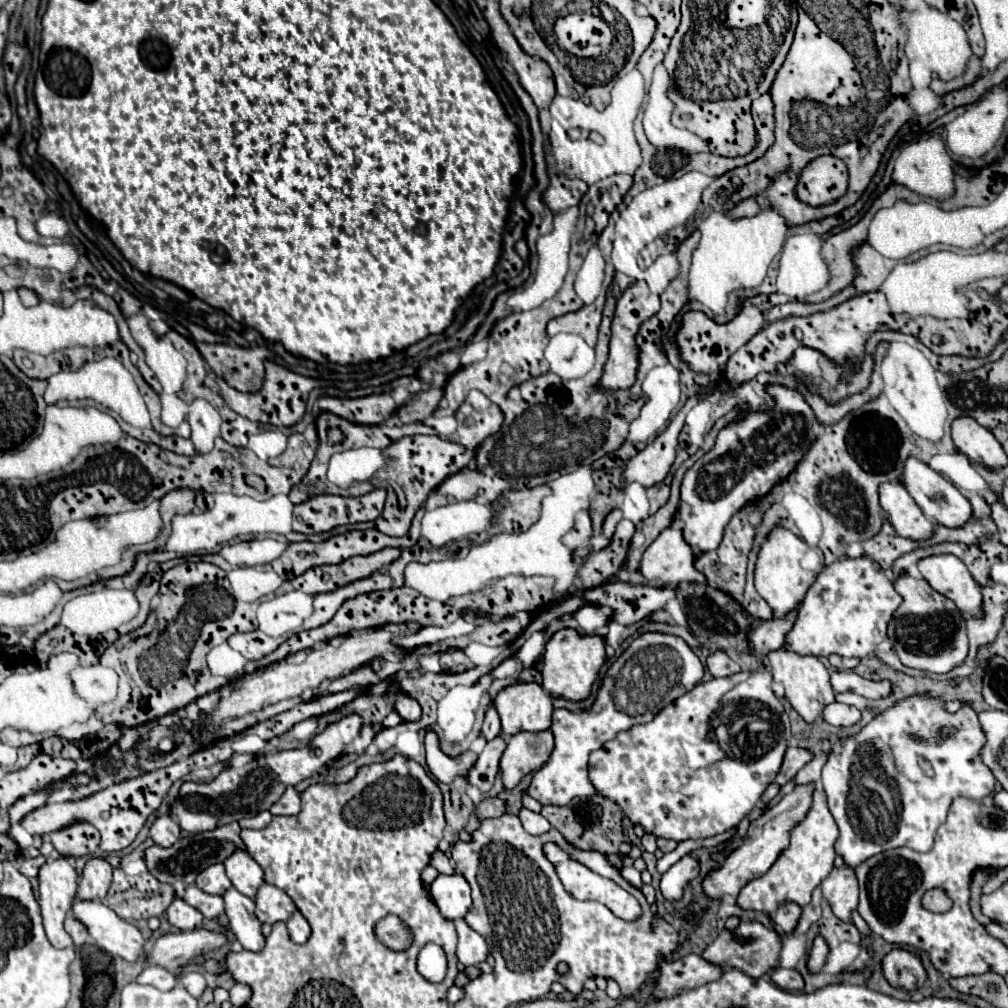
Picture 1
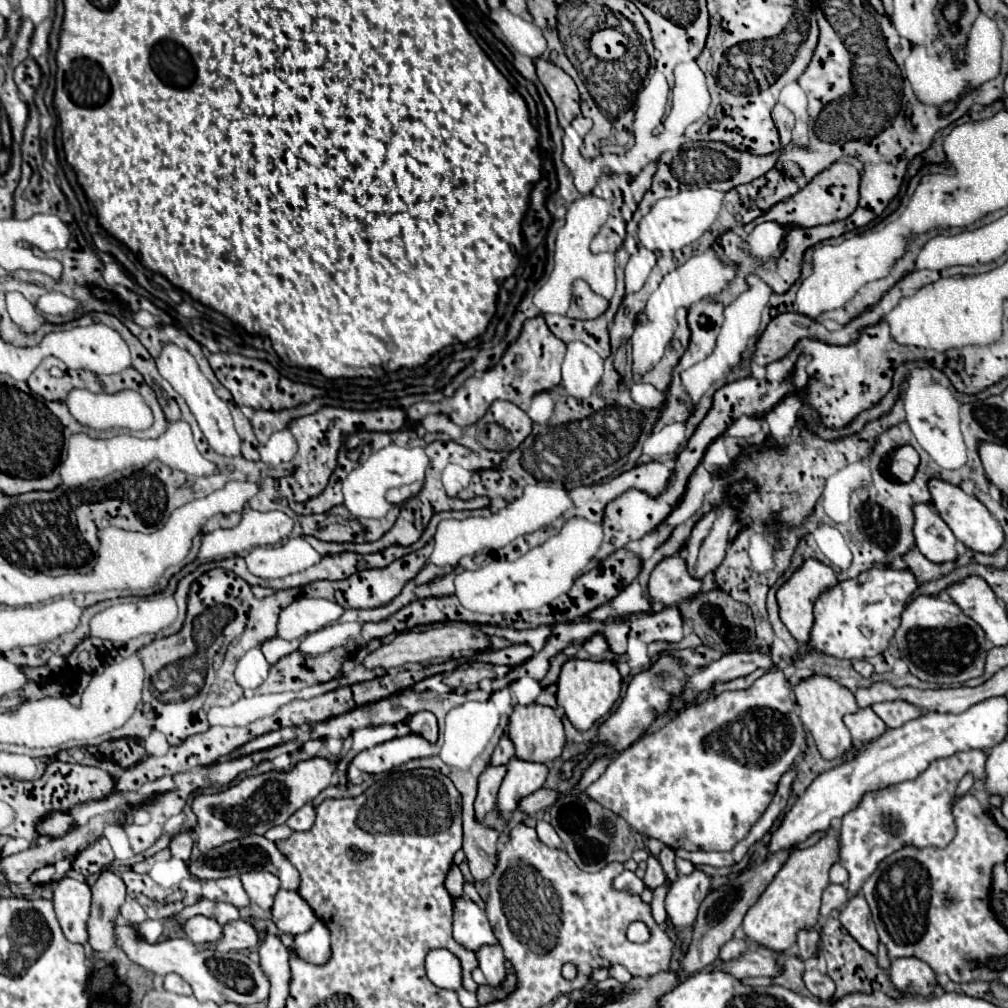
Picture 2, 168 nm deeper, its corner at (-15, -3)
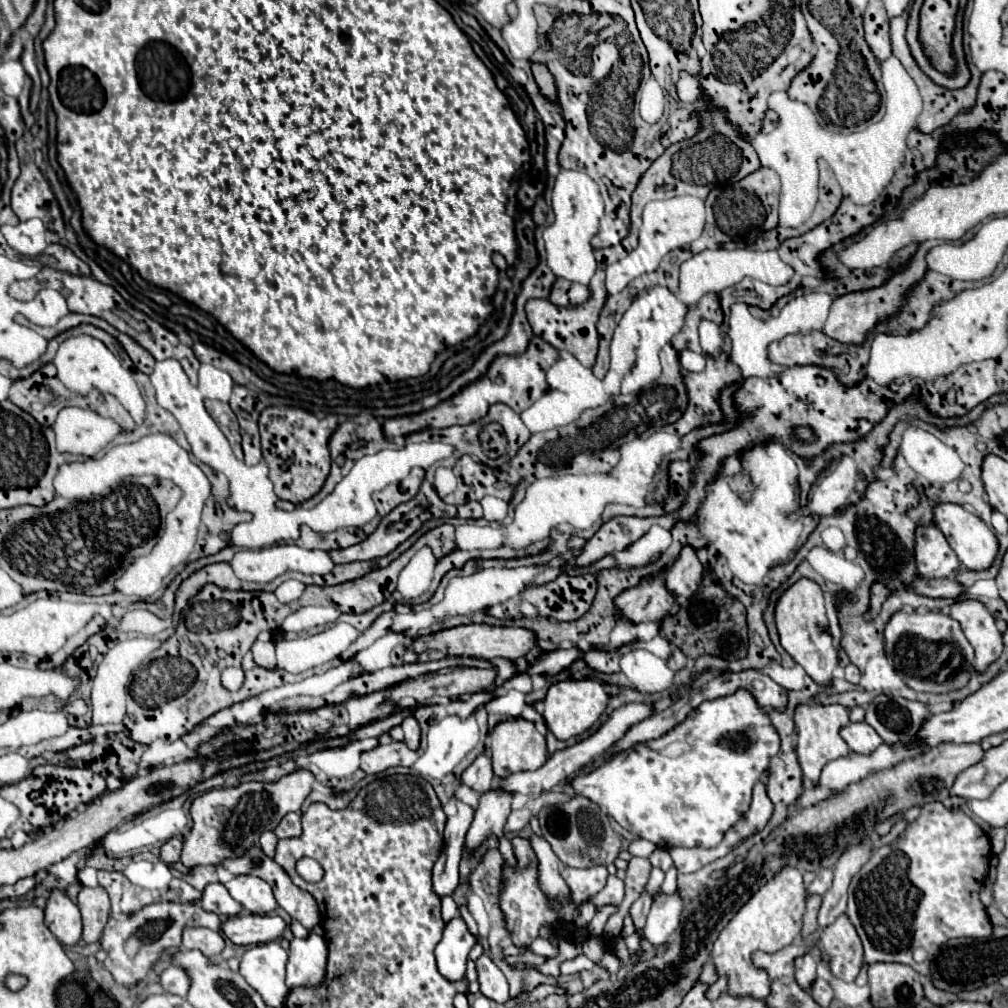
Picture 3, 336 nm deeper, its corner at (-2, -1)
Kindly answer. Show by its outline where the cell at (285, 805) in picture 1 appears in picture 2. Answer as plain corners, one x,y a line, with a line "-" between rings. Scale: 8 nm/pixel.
305,804
299,812
295,812
289,820
287,826
295,832
307,832
315,822
315,808
311,804

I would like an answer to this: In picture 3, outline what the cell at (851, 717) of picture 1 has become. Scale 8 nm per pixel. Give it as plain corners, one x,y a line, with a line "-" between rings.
850,722
840,730
840,736
848,744
848,748
858,754
870,754
882,744
882,738
866,722

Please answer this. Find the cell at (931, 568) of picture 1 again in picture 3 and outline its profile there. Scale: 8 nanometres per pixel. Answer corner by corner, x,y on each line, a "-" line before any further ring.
972,598
956,600
950,606
950,616
960,622
966,638
970,640
972,648
976,650
976,670
984,672
998,656
1002,654
1004,642
1002,634
996,628
996,622
988,608

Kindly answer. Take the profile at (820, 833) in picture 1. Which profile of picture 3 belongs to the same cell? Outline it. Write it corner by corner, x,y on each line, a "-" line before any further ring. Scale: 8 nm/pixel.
784,866
758,894
754,894
736,916
724,926
718,940
714,942
712,960
716,964
718,974
728,976
728,992
734,996
756,996
766,998
770,994
770,978
764,970
756,970
750,962
752,952
778,952
780,948
792,944
802,930
802,914
806,910
806,886
802,878
802,870
794,866

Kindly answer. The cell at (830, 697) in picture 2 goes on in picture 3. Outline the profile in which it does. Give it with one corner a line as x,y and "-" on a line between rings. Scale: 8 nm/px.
810,700
806,704
798,704
794,710
794,724
796,724
796,754
802,766
802,772
806,778
810,778
812,782
818,782
818,776
822,772
822,768
840,756
848,756
850,748
846,746
846,742
840,738
838,730
842,726
846,726
848,720
848,708
840,706
840,704
830,704
830,706
822,706
816,700

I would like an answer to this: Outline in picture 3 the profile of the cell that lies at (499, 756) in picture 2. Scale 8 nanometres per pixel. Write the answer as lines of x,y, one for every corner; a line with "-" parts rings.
480,754
462,774
462,784
470,786
476,792
486,792
492,788
492,780
494,780
494,772
490,766
490,756
488,754

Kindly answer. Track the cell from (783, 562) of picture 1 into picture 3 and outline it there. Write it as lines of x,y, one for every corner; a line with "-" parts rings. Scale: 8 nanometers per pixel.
800,578
776,600
774,614
782,648
806,670
810,678
818,684
828,684
832,670
838,666
838,652
832,644
832,636
824,632
828,628
828,618
822,588
810,578

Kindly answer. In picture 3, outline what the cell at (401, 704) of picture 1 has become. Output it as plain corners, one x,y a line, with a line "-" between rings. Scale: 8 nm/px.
408,716
408,718
404,718
404,722
400,726
404,730
406,746
412,748
412,750
418,750
418,746
420,746
420,726
418,726
418,720
414,716

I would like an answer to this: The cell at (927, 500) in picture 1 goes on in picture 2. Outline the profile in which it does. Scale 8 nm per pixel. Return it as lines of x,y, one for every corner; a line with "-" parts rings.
939,478
929,480
929,492
931,492
933,506
935,506
937,514
953,530
955,538
959,542
963,542
969,550
983,552
983,554
995,554
1001,548
1001,544
1005,540
1003,528
1001,528
1001,524
991,516
991,512
975,496
969,496
959,486
953,486
953,484
943,482

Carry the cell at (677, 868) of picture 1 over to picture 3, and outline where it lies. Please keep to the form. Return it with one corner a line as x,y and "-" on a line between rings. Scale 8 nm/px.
658,894
652,910
648,914
648,922
644,928
644,936
654,944
654,946
662,946
666,942
666,938
678,928
680,922
680,910
682,910
682,896
676,894

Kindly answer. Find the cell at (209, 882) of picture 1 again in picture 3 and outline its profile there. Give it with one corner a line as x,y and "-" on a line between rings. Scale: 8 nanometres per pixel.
214,882
214,884
208,884
202,892
202,908
208,910
208,912
216,912
220,916
238,916
242,912
242,906
240,902
236,902
230,892
226,890
224,884
220,882

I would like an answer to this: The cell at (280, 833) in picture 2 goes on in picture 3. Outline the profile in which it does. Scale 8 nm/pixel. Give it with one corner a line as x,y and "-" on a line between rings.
266,832
266,834
262,834
262,838
260,838
260,846
262,846
262,850
264,850
264,854
266,856
274,856
274,850
276,850
276,842
278,842
278,838
276,838
276,834
274,832

